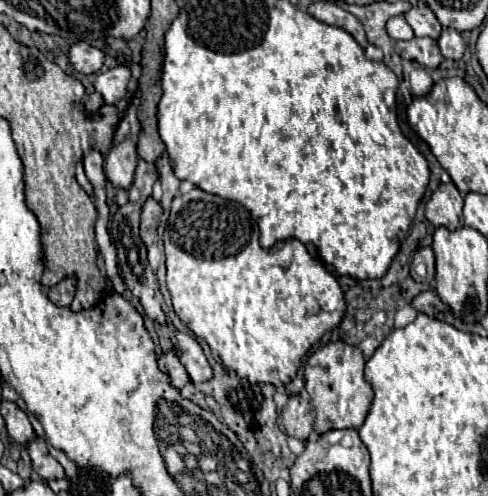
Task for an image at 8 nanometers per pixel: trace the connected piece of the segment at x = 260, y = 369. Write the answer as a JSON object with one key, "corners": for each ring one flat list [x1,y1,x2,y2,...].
{"corners":[[193,188,189,194,173,200,167,226,163,244,173,310,195,336,211,346,211,352,223,366,235,370,239,378,273,386,289,384,309,348,317,344,325,332,341,324,345,300,337,278,315,260,297,238,277,242,269,250,263,250,259,246,257,224,241,204]]}

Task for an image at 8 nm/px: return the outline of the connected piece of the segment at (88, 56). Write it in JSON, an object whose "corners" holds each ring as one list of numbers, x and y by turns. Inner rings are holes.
{"corners":[[77,40,67,48,67,58,73,64,73,68,77,68,77,72,93,74,103,66,105,54,99,48,93,48,87,42]]}

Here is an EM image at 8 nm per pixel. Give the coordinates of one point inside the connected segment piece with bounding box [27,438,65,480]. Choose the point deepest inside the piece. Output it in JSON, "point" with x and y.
{"point":[48,468]}

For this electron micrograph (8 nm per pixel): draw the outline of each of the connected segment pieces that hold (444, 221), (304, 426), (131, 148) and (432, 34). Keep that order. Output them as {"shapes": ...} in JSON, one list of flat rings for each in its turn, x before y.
{"shapes":[[[441,184,425,208,425,218,435,226,445,226,447,230,457,230,461,226,463,198,455,184]],[[291,396,289,402,281,410,281,422,289,436,295,436,297,440,307,440,307,436,313,430,313,416,311,406,301,396]],[[123,140,121,144,115,144,105,160,105,174,107,180,115,188,129,188,133,182,135,166,137,166,137,150,133,140]],[[421,4,421,8,413,6,405,14,405,20,413,28,415,36,429,36,433,40,437,40,441,36,441,24,435,18,435,14,429,10,429,6,423,6,423,4]]]}

